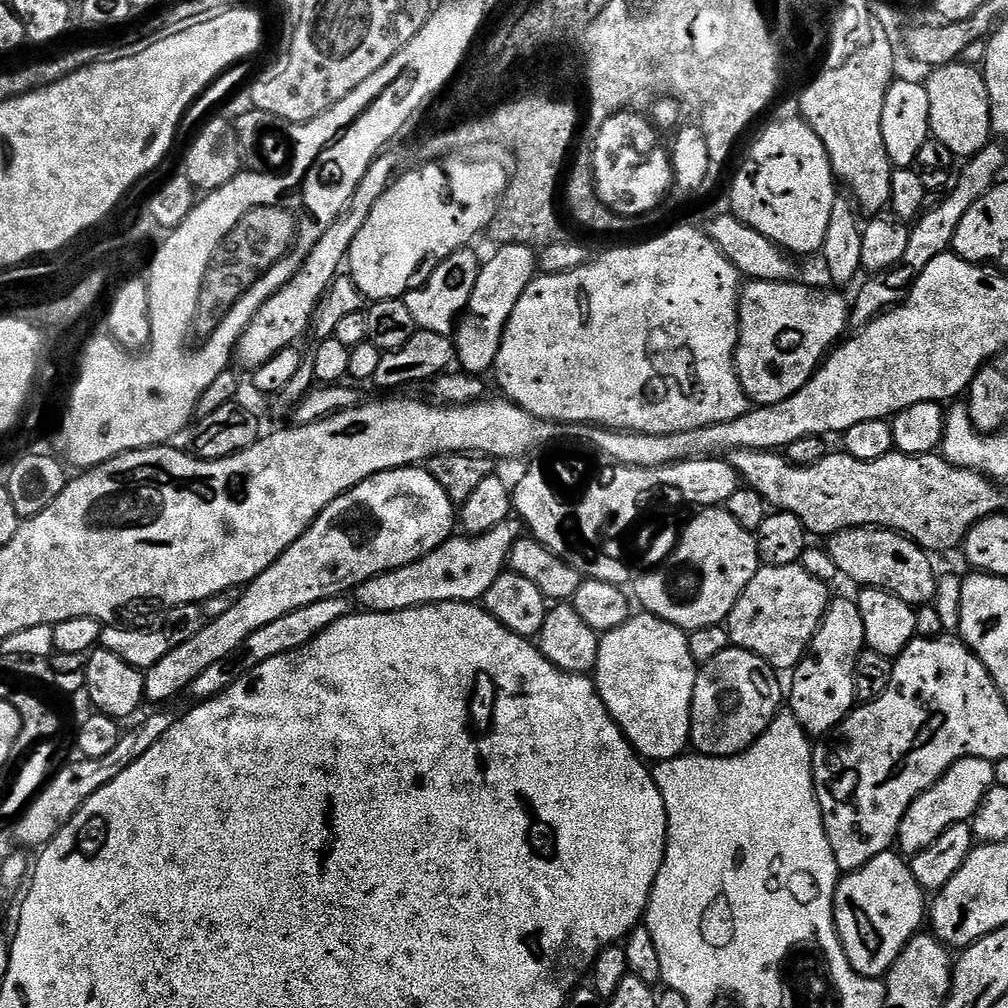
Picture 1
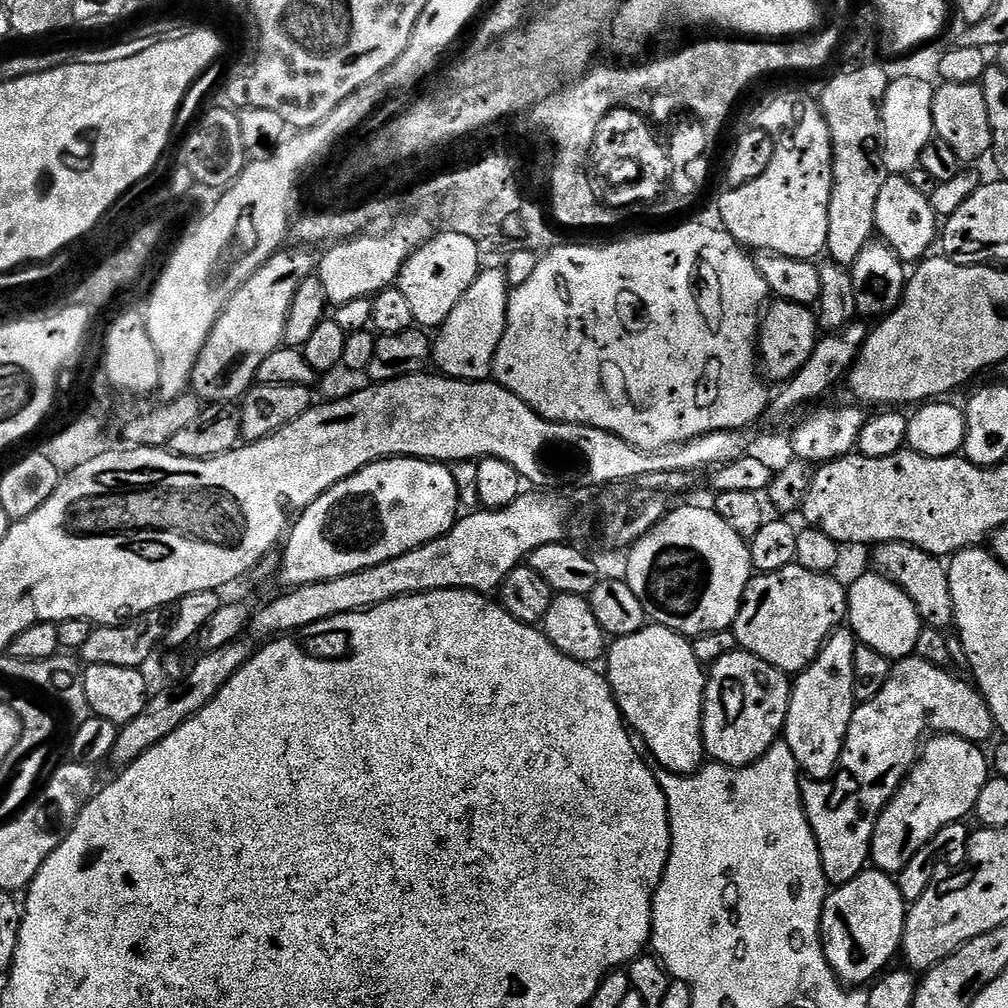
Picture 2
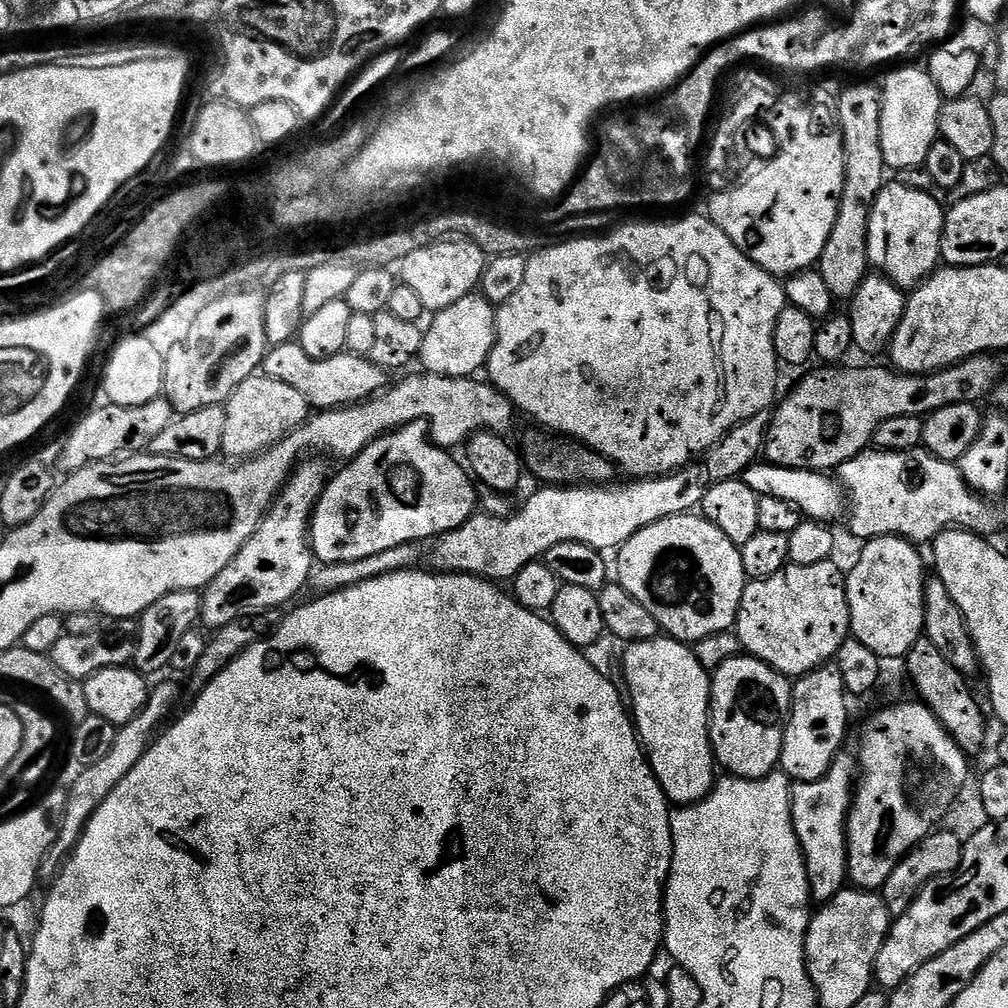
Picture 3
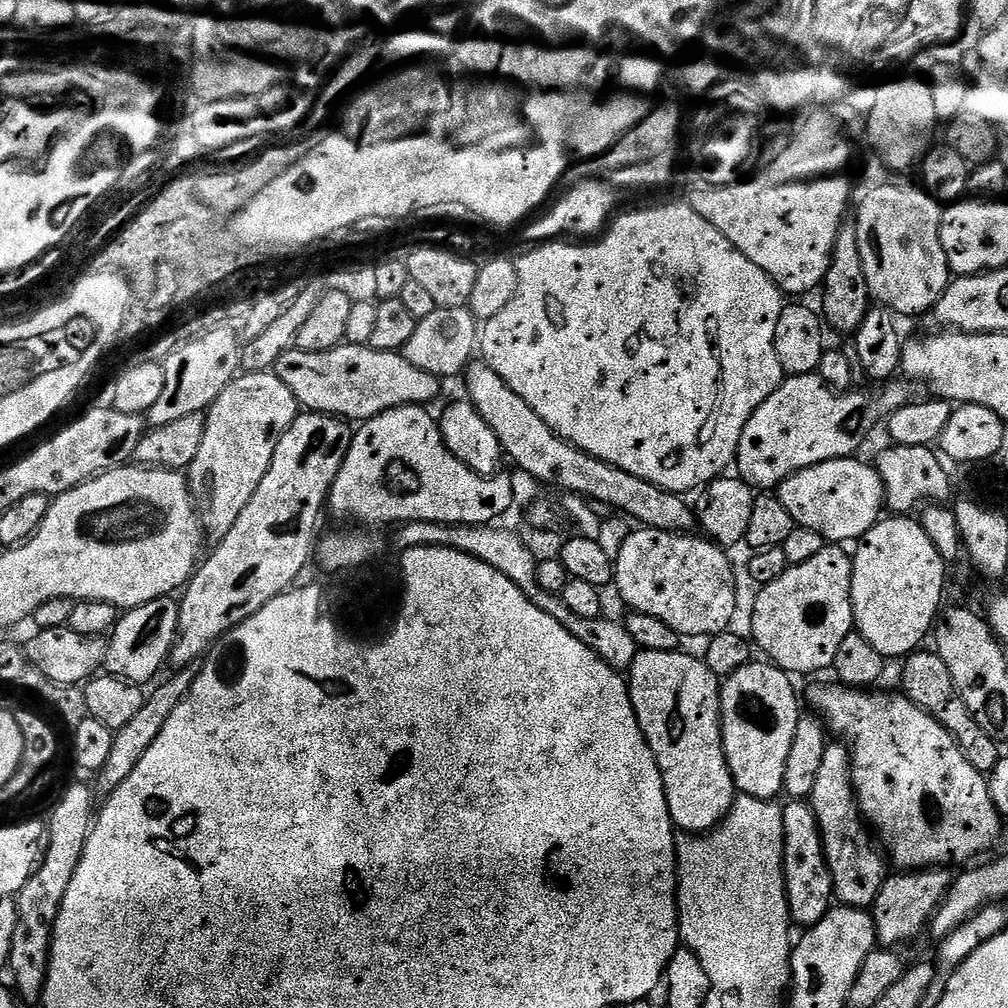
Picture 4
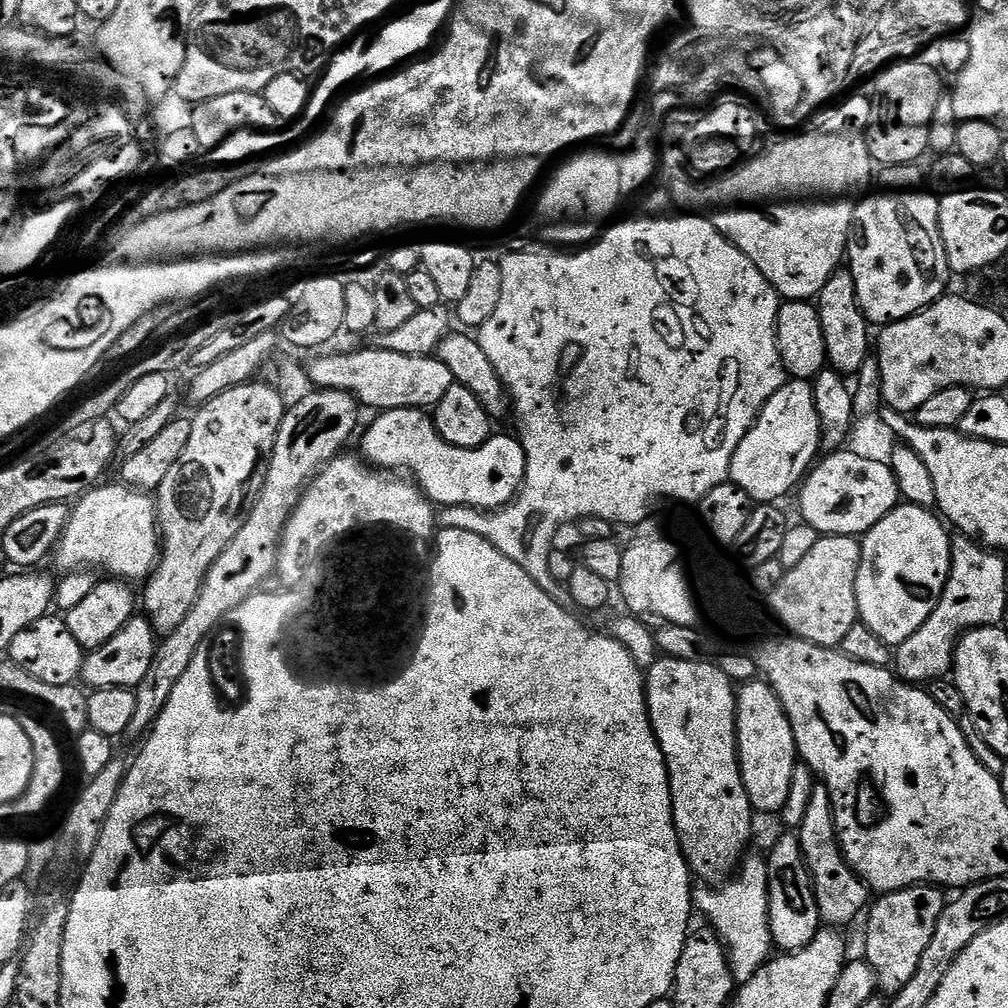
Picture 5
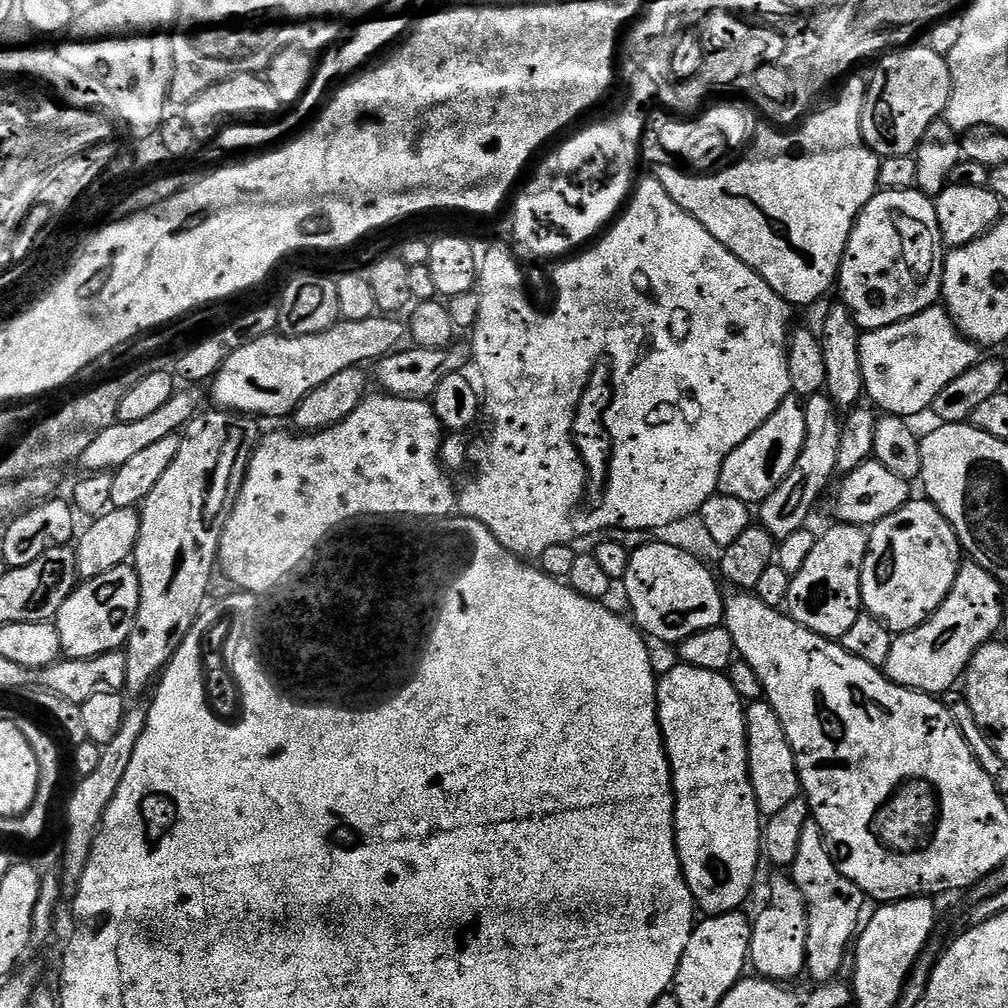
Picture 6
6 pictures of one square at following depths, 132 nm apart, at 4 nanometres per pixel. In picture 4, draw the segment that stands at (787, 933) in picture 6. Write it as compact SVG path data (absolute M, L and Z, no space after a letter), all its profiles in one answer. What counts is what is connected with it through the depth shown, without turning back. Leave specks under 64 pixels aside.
M789 799L783 805L782 830L784 831L784 881L788 895L788 909L793 925L807 930L822 922L822 918L833 907L830 866L826 862L822 834L818 818L811 803Z

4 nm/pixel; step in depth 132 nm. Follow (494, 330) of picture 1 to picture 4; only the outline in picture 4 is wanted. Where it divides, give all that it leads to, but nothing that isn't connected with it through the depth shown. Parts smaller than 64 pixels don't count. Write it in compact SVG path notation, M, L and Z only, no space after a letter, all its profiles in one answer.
M466 306L463 308L436 307L434 314L417 320L414 335L402 350L410 366L418 366L418 370L426 370L426 374L437 378L456 375L459 377L473 362L477 352L478 321Z

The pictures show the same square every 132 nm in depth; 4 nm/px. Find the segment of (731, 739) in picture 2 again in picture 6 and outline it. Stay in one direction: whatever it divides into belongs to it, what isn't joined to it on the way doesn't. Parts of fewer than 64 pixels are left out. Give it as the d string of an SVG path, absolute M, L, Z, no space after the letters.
M767 700L751 701L745 707L744 721L746 722L750 782L754 786L754 794L761 813L765 817L770 817L778 814L782 806L794 802L794 798L801 795L800 775L796 769L794 750L786 738L786 730L782 730L782 722L778 722L778 714L774 714Z

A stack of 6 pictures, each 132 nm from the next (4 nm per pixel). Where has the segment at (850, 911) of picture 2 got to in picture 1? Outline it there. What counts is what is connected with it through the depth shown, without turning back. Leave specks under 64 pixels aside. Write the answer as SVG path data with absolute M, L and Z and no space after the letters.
M889 850L841 879L836 885L832 913L850 966L860 976L880 978L891 968L904 945L921 931L920 923L926 920L926 893L914 882L911 863Z

